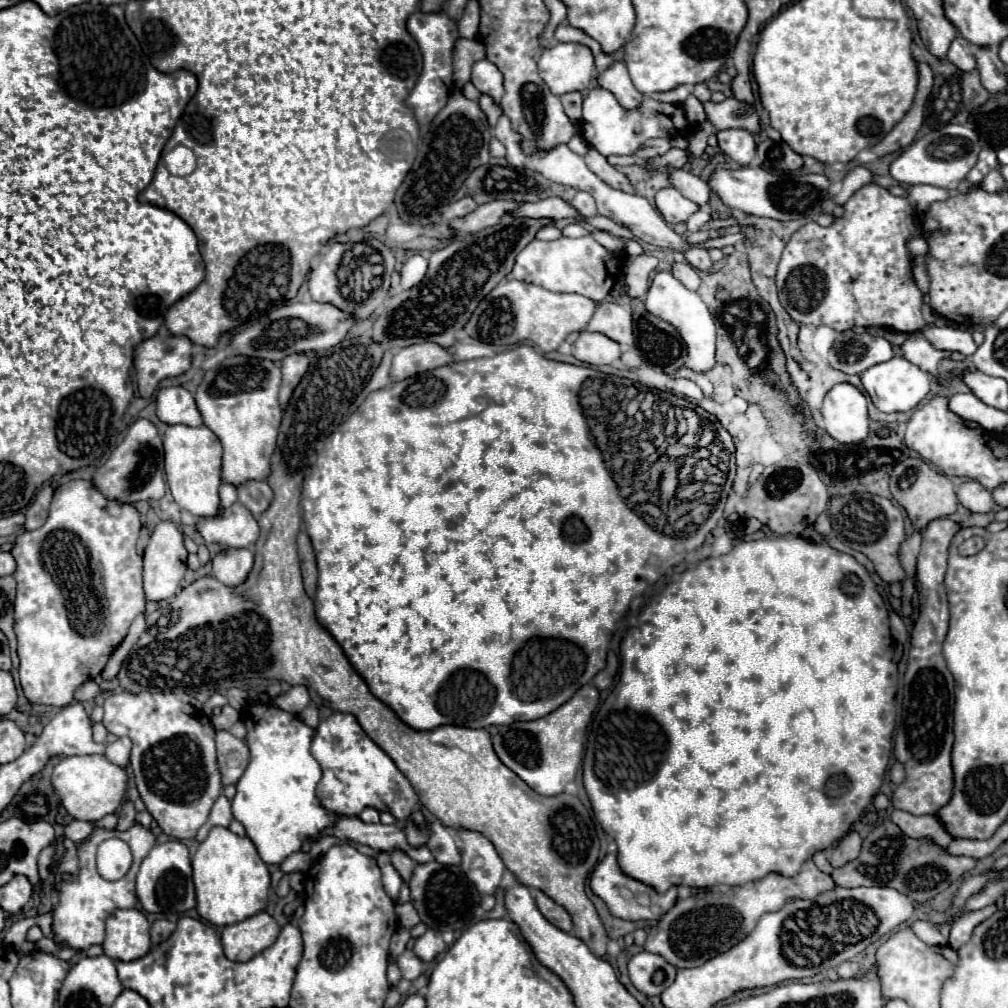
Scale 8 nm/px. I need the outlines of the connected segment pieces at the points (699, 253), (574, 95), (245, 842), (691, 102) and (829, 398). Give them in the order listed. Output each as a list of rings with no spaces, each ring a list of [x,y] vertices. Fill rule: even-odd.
[[[692,247],[692,249],[684,251],[684,257],[686,257],[686,261],[688,261],[692,267],[712,273],[712,261],[710,261],[710,257],[708,257],[708,251],[706,251],[706,249]]]
[[[572,91],[572,93],[564,93],[560,95],[560,101],[564,105],[564,111],[566,115],[572,119],[572,123],[580,123],[582,119],[582,93],[580,91]]]
[[[214,827],[192,857],[192,869],[198,901],[196,909],[200,917],[210,921],[212,925],[232,925],[266,909],[270,871],[248,837],[240,837],[228,827]]]
[[[690,93],[688,95],[688,99],[684,101],[684,105],[682,105],[684,109],[686,109],[686,117],[688,117],[688,121],[692,123],[692,125],[700,125],[700,123],[704,123],[706,121],[706,115],[704,115],[704,107],[702,107],[702,103]]]
[[[836,383],[826,393],[822,415],[828,433],[844,445],[860,443],[868,437],[868,401],[866,395],[850,383]]]

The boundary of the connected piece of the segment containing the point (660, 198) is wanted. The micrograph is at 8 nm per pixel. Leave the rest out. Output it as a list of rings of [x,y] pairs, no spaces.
[[[666,187],[656,193],[656,207],[668,223],[684,223],[694,211],[698,211],[698,205],[682,197],[674,187]]]

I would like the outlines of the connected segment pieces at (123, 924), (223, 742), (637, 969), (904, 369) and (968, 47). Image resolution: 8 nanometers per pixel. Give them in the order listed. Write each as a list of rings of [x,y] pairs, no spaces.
[[[116,909],[106,921],[106,939],[102,947],[110,959],[120,961],[132,961],[140,955],[146,955],[150,951],[150,923],[146,915],[138,909]]]
[[[228,731],[216,733],[218,751],[218,771],[222,775],[222,785],[236,785],[248,765],[248,747],[244,739],[234,737]]]
[[[638,953],[628,963],[628,973],[634,987],[644,995],[660,995],[666,987],[670,987],[676,979],[678,969],[668,963],[662,955]]]
[[[894,357],[888,363],[880,363],[862,373],[864,389],[872,397],[872,403],[884,413],[912,411],[929,394],[931,380],[931,378],[925,378],[925,372],[920,367],[912,365],[904,357]]]
[[[956,37],[950,43],[950,49],[948,49],[948,55],[946,57],[948,57],[950,63],[954,63],[956,67],[960,67],[960,71],[972,71],[972,69],[976,69],[974,47],[964,37]]]

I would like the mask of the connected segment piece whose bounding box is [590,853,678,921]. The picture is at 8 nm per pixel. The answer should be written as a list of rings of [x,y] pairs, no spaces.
[[[608,853],[598,865],[596,869],[592,871],[592,877],[590,877],[590,887],[592,891],[604,899],[604,903],[608,905],[610,913],[614,917],[620,917],[620,919],[628,919],[628,921],[638,921],[638,919],[644,919],[644,921],[658,921],[666,911],[670,911],[678,899],[678,889],[672,887],[668,889],[666,893],[658,893],[654,891],[650,885],[642,883],[642,881],[636,881],[632,877],[628,877],[626,873],[622,873],[618,861],[616,861],[616,855],[614,853]]]

